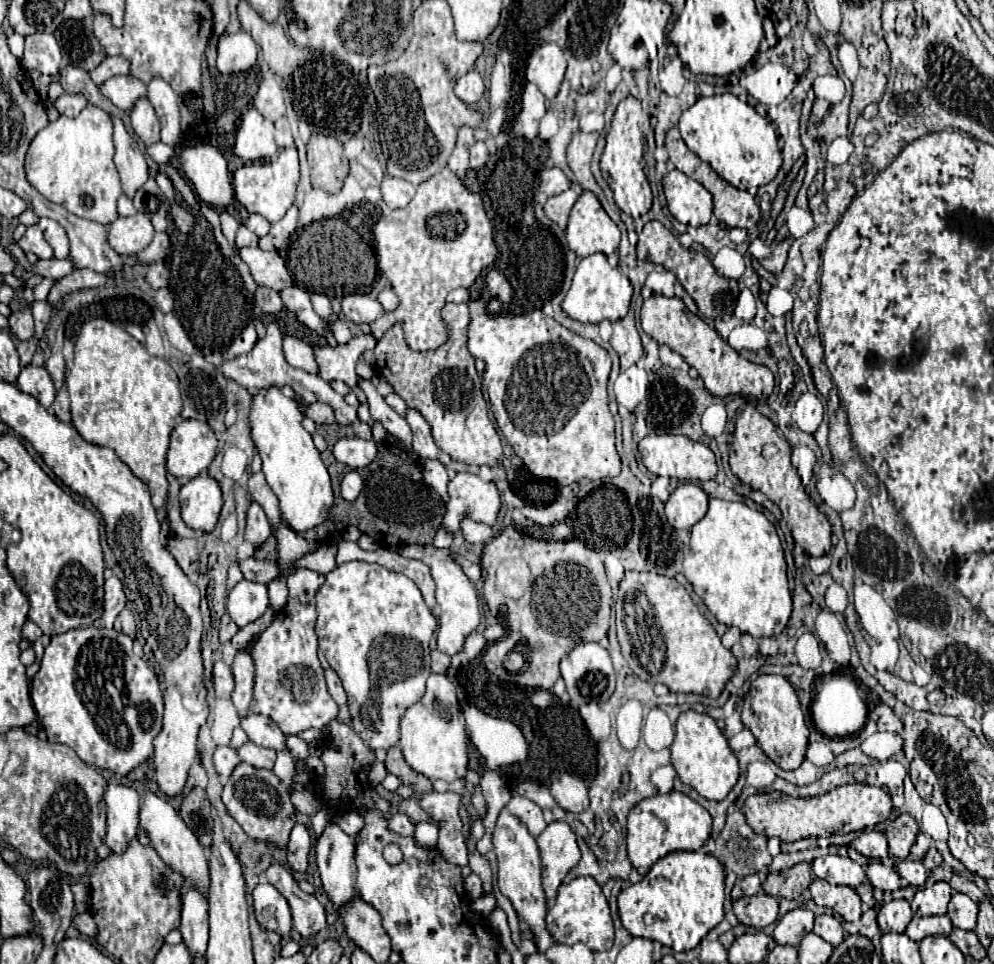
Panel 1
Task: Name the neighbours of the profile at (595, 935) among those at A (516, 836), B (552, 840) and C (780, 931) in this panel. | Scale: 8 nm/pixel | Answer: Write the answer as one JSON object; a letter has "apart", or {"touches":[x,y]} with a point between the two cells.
{"A":{"touches":[546,924]},"B":{"touches":[557,892]},"C":"apart"}

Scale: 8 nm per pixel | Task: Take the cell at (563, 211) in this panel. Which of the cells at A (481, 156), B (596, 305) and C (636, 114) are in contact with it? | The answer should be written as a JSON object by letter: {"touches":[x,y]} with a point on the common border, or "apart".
{"A":"apart","B":"apart","C":"apart"}

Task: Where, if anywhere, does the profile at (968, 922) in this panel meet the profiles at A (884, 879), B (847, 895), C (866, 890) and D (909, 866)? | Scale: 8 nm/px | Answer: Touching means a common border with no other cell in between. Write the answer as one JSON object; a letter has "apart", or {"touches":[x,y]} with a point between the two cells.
{"A":"apart","B":"apart","C":"apart","D":"apart"}

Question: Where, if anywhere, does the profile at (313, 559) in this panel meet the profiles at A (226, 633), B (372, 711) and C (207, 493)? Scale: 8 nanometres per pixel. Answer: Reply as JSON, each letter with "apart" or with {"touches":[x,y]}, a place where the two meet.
{"A":"apart","B":{"touches":[331,570]},"C":"apart"}

